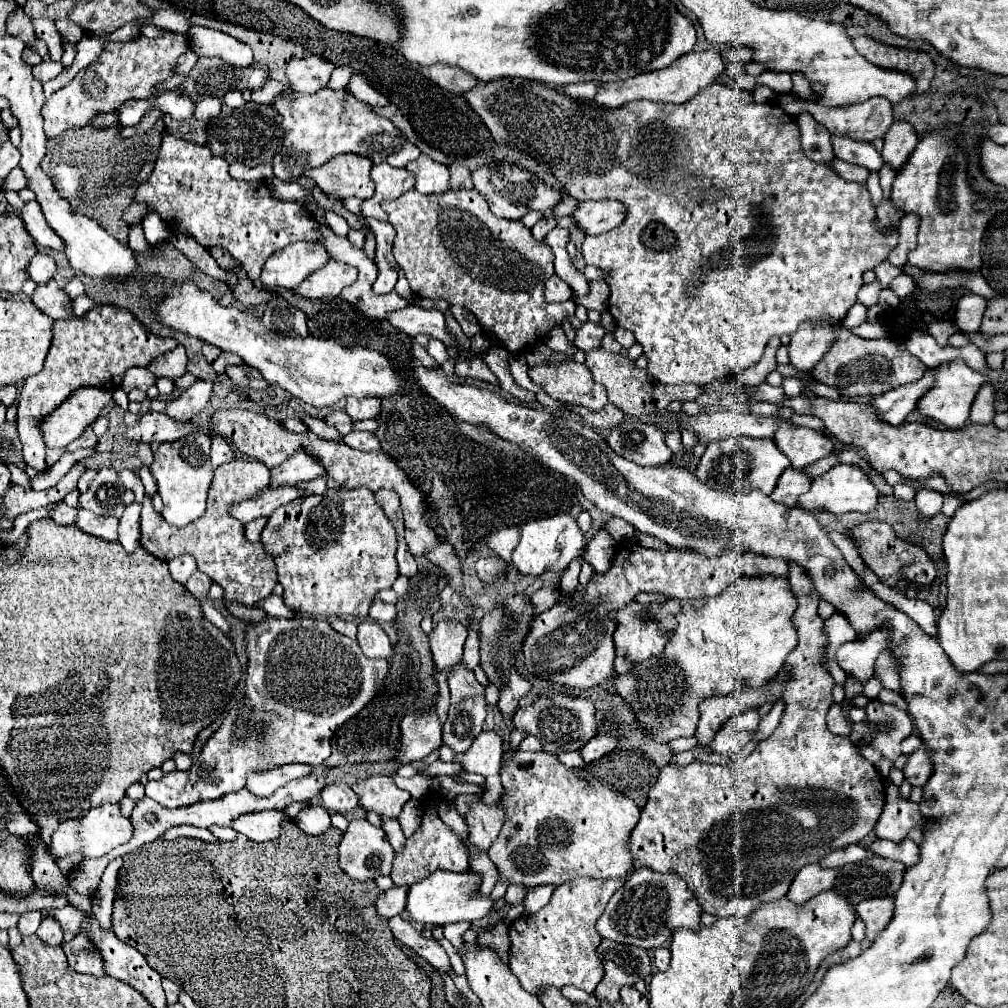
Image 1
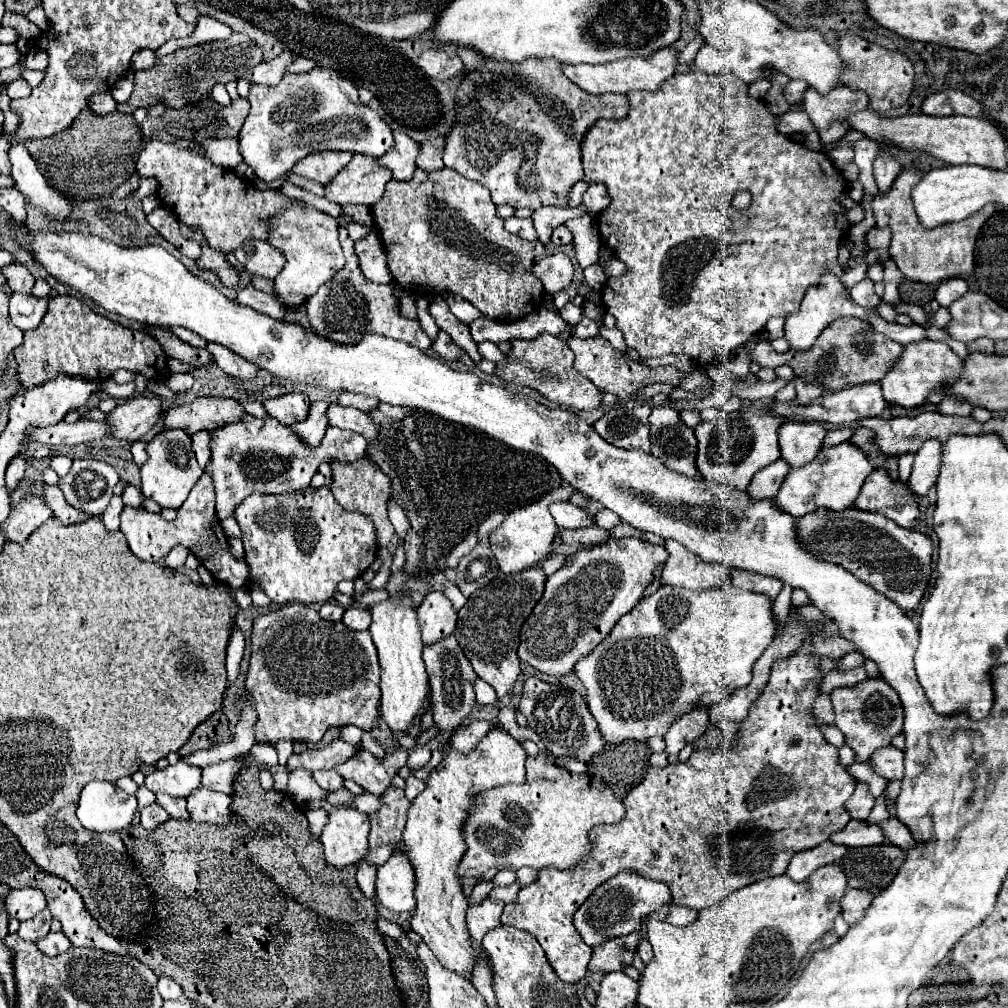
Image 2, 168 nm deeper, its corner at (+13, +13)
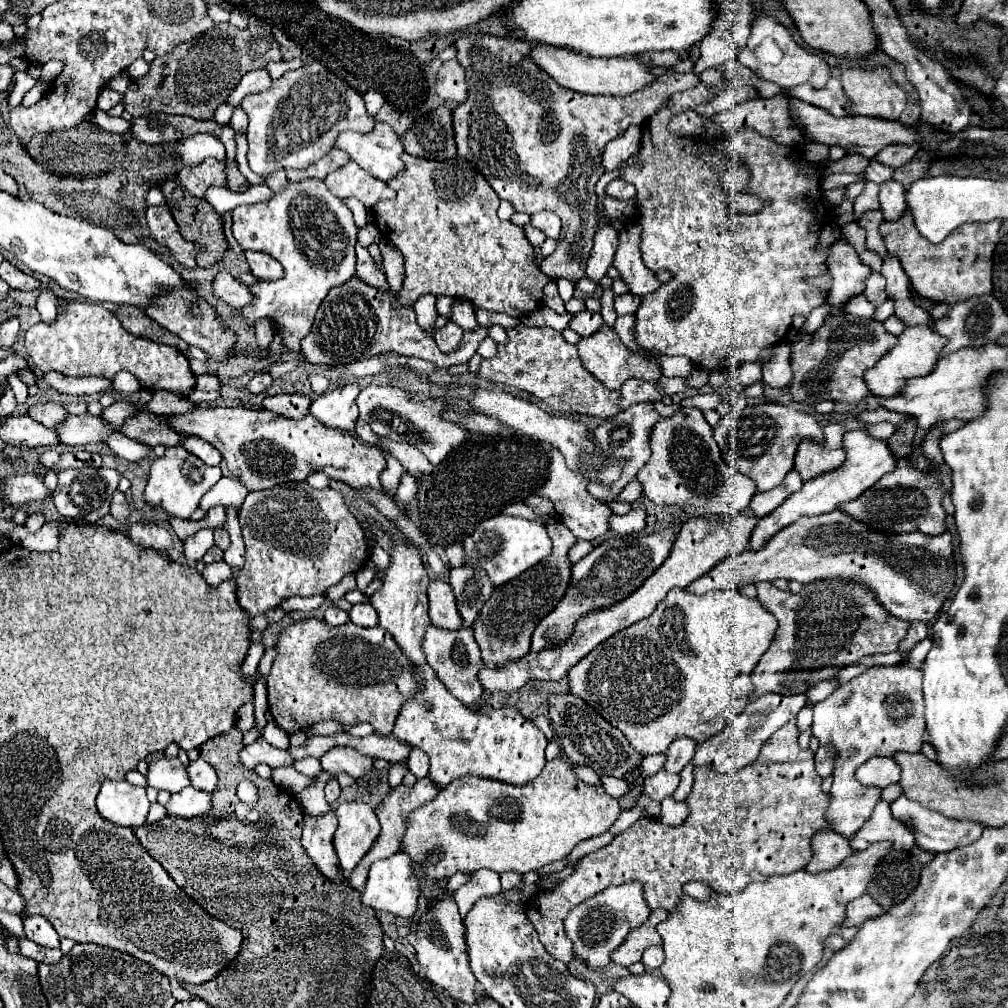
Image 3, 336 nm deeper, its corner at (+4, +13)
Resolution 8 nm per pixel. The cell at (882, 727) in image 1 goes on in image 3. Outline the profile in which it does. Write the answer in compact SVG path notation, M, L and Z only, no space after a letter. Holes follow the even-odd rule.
M875 666L853 678L849 684L837 688L825 700L813 706L813 736L819 738L821 746L833 746L837 760L833 768L833 786L829 792L829 824L833 830L851 838L873 814L880 800L881 790L877 787L861 786L855 779L855 770L875 756L893 756L895 752L919 752L925 742L925 718L923 718L923 696L921 696L921 670L911 666Z

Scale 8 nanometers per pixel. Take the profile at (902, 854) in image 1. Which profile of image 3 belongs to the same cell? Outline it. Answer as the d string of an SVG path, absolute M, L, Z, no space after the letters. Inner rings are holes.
M905 796L891 804L891 812L897 818L911 816L909 826L917 832L917 846L929 852L949 852L953 848L973 844L973 840L977 840L985 830L981 822L947 818Z

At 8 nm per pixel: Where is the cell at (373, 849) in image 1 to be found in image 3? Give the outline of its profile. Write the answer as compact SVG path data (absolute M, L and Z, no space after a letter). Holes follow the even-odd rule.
M343 802L337 806L335 814L339 828L335 832L333 844L343 872L351 874L361 858L371 850L381 826L373 808L365 802Z

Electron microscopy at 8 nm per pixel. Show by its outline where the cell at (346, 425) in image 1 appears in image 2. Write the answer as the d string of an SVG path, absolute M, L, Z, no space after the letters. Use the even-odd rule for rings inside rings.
M332 402L328 406L328 426L338 426L338 428L346 428L352 432L362 434L368 442L376 440L378 434L378 424L370 422L370 418L356 410L356 408L348 408L348 406L340 406L338 402Z

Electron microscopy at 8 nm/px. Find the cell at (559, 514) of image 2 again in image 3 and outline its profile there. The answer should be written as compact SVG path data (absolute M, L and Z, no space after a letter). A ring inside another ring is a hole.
M637 506L629 514L625 514L625 516L611 516L609 518L609 522L611 522L609 528L615 530L617 534L621 534L621 536L631 534L631 532L641 532L645 528L645 518L647 518L645 508Z

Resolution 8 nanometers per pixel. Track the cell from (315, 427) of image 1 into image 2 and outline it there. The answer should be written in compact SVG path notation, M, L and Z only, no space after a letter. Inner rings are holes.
M292 392L292 394L284 394L272 400L264 402L264 408L268 410L268 414L272 418L276 418L282 424L294 424L304 420L304 416L308 416L308 408L310 408L310 400L306 394L302 392Z

